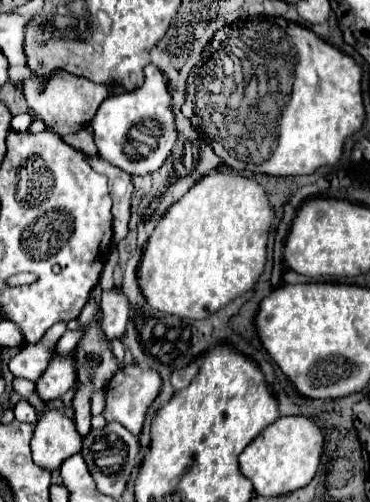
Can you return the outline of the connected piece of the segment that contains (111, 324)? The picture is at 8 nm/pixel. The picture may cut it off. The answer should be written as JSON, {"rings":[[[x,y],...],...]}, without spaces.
{"rings":[[[113,288],[111,292],[101,294],[101,326],[103,336],[107,336],[107,342],[121,340],[125,336],[125,326],[129,318],[129,304],[125,294],[119,288]]]}

